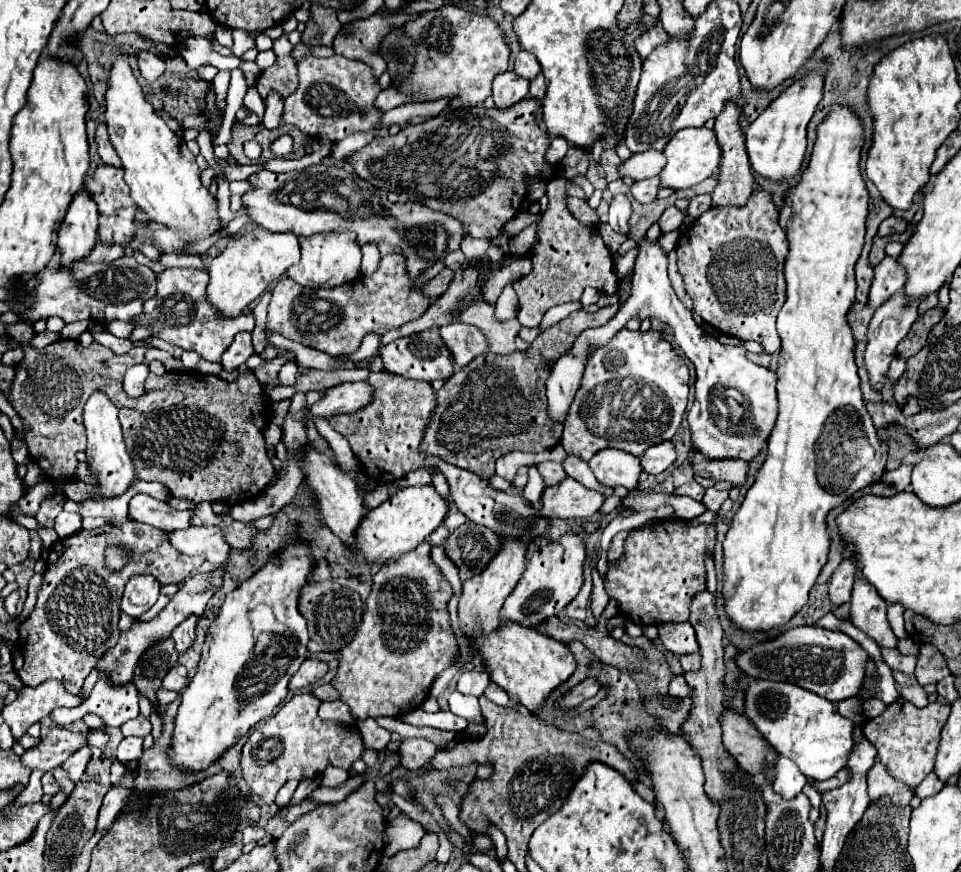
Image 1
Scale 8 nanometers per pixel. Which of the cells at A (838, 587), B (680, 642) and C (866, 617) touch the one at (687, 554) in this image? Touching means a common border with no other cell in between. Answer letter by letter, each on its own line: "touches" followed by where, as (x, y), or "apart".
A: apart
B: touches (672, 621)
C: apart

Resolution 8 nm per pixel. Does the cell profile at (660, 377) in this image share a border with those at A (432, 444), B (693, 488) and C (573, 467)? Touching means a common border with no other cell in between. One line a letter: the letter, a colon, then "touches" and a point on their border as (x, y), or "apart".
A: touches (562, 432)
B: apart
C: touches (577, 457)

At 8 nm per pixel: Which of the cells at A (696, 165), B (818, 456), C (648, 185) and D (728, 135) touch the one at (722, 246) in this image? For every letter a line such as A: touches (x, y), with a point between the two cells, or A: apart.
A: apart
B: touches (785, 293)
C: apart
D: touches (732, 205)

